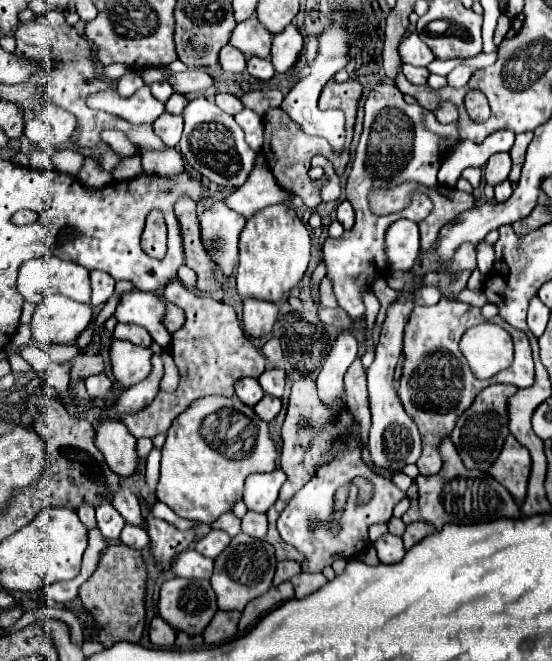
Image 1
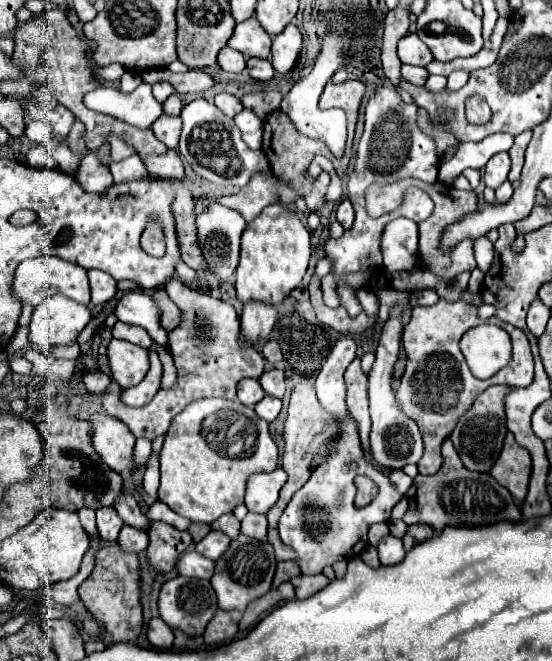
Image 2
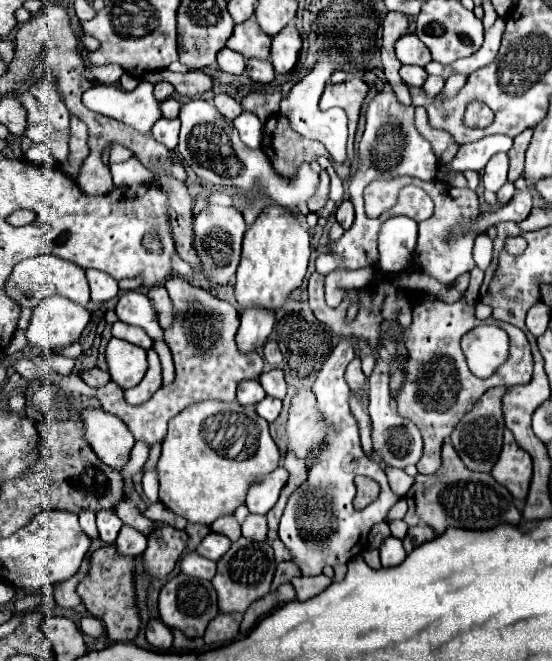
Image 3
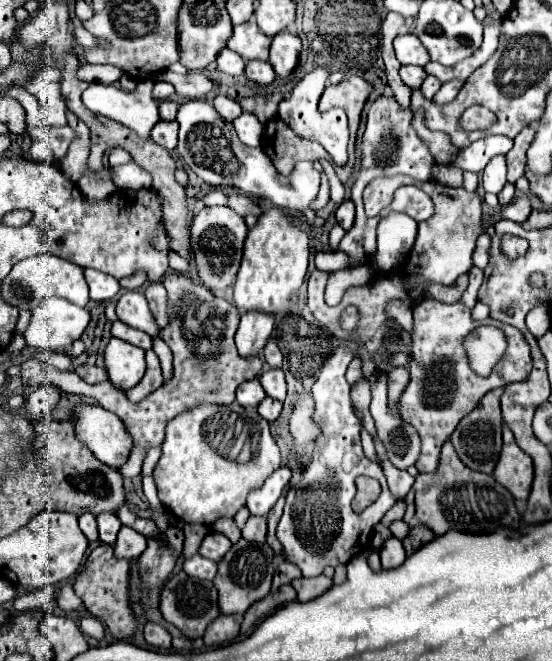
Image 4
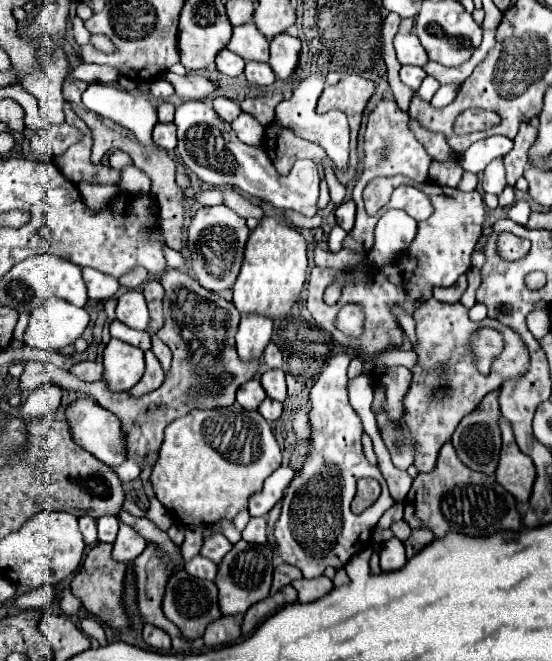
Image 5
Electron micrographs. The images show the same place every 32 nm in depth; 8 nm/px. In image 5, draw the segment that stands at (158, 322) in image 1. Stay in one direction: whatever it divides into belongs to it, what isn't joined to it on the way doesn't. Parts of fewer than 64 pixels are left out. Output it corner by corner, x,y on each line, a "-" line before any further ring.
128,290
118,298
116,306
116,318
124,322
130,328
136,330
148,330
150,328
150,314
144,300
144,294
140,290

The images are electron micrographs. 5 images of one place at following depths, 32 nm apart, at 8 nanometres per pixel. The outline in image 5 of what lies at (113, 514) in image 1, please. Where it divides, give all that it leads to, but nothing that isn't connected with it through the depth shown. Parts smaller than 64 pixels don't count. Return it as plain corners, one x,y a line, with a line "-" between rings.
100,516
98,518
98,540
114,544
116,534
118,534
118,518
116,516

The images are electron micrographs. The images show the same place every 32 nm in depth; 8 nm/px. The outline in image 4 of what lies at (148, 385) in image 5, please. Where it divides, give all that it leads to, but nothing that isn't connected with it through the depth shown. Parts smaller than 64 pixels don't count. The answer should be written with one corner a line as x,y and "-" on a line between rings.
152,350
146,352
146,364
148,364
148,368
146,368
144,378
134,388
130,388
126,392
128,400
132,400
132,402
144,400
148,394
152,394
154,390
158,390
164,384
164,378
162,378
162,370
160,370
160,362
158,362
156,352
152,352

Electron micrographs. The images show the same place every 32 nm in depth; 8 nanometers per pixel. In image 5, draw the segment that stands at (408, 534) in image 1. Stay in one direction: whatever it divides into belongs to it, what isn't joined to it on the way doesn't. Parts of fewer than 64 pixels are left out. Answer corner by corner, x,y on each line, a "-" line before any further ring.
416,528
412,530
410,538
404,542
404,548
406,548
406,556
412,558
416,552
420,552
426,544
430,544
434,540
432,532
428,532
428,528

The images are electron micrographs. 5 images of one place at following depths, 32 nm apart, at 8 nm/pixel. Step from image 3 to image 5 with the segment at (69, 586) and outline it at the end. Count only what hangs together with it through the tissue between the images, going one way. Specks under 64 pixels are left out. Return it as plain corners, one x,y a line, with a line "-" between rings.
64,588
62,594
60,594
60,608
64,610
64,614
76,614
80,610
80,600
76,596
72,596
72,590
70,588

